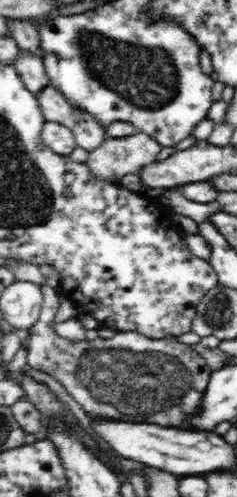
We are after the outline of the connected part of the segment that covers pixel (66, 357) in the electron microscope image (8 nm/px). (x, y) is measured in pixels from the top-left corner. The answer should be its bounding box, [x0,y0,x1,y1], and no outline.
[27,286,211,427]

